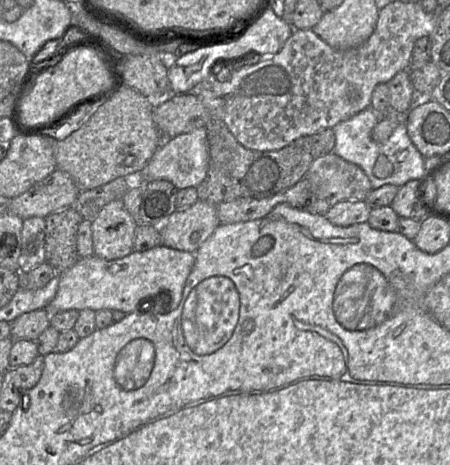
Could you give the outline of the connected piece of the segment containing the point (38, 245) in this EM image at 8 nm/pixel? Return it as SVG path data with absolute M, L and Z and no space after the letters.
M30 217L23 221L18 260L18 270L22 275L46 262L45 227L45 218L42 217Z

